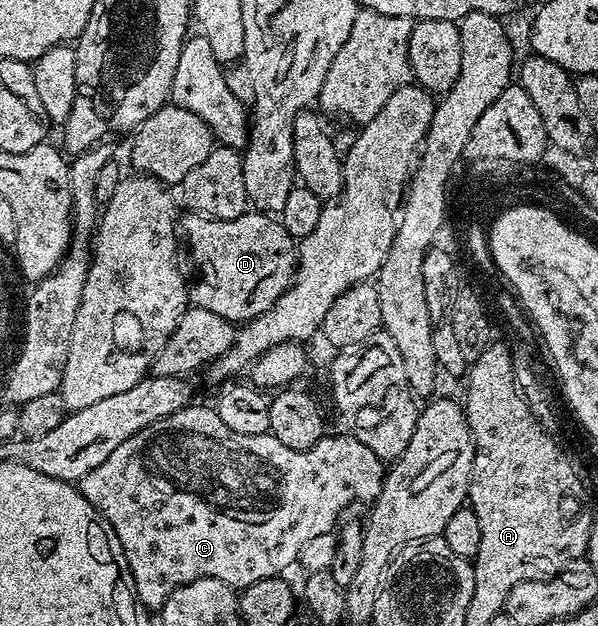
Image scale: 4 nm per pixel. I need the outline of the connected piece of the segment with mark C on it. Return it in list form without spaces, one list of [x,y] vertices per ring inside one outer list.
[[[195,402],[160,420],[153,421],[141,430],[137,430],[129,438],[125,438],[99,466],[80,477],[77,481],[77,487],[79,493],[99,511],[103,523],[107,525],[110,535],[121,553],[126,575],[129,577],[129,583],[138,603],[144,609],[152,608],[155,610],[167,599],[167,594],[171,589],[179,587],[180,584],[188,584],[201,576],[220,580],[239,590],[248,588],[253,582],[264,580],[266,576],[279,576],[282,573],[282,568],[296,563],[301,546],[305,542],[309,542],[309,538],[317,538],[317,534],[332,531],[335,516],[341,515],[354,500],[374,502],[383,489],[384,461],[380,460],[377,454],[373,454],[373,450],[369,450],[369,446],[365,446],[365,442],[357,442],[357,438],[353,438],[350,434],[342,435],[324,434],[320,436],[313,447],[306,448],[304,452],[289,450],[289,446],[277,442],[277,438],[267,432],[249,434],[248,436],[235,434],[229,430],[228,426],[225,426],[224,422],[221,422],[214,407],[202,408],[198,402]]]

